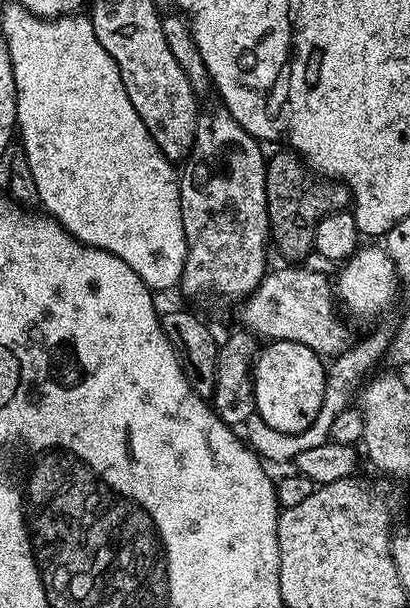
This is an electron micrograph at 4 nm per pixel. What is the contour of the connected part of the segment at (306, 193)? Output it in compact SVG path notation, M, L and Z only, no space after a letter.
M281 150L265 161L265 189L269 235L275 252L285 262L303 262L313 252L315 226L329 212L343 212L350 207L349 188L344 182L316 175L305 166L305 161L292 150Z

